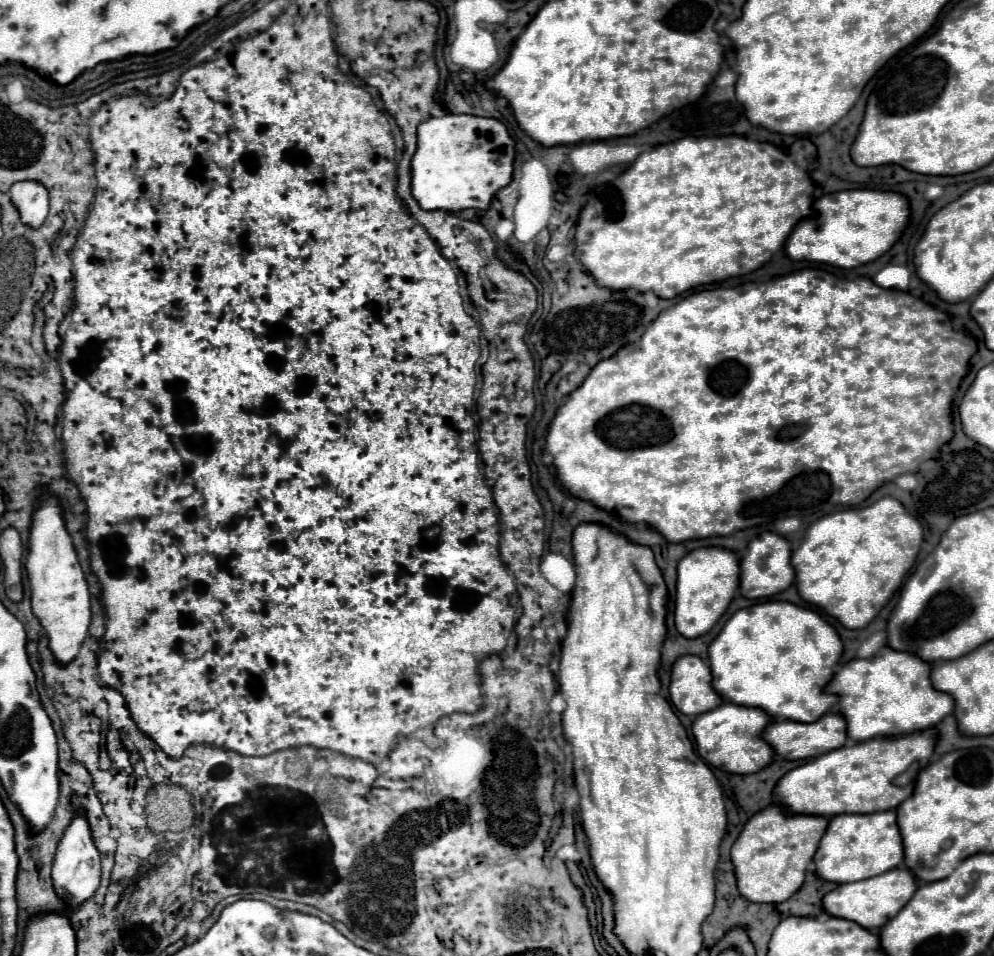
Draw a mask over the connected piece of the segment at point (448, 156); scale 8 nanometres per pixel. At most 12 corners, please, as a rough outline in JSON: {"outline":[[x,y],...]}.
{"outline":[[502,121],[418,127],[412,195],[426,211],[490,209],[512,181]]}

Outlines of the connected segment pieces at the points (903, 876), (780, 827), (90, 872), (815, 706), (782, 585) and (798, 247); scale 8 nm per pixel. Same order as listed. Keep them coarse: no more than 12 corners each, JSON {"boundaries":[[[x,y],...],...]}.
{"boundaries":[[[908,867],[824,895],[834,917],[880,929],[918,889]],[[750,817],[732,845],[740,895],[780,903],[804,883],[828,817]],[[84,809],[58,843],[52,879],[72,907],[100,885]],[[764,601],[712,641],[712,685],[812,723],[842,641],[816,611]],[[766,531],[740,561],[742,595],[786,591],[792,545]],[[902,193],[822,195],[786,241],[842,269],[884,255],[910,221]]]}

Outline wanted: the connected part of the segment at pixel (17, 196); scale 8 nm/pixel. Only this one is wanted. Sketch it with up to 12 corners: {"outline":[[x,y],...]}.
{"outline":[[18,181],[10,199],[30,227],[48,215],[48,189]]}

